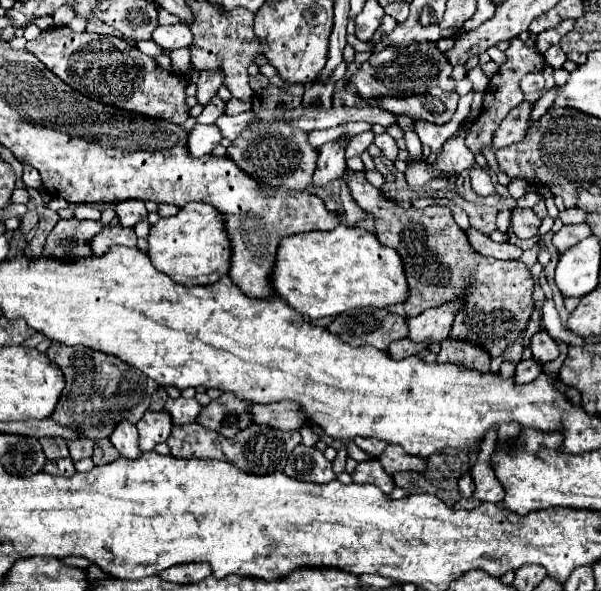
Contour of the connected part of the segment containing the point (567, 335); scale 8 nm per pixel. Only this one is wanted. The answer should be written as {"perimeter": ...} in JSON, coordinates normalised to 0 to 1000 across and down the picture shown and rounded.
{"perimeter":[[[907,506],[903,513],[903,550],[910,557],[910,563],[920,570],[920,574],[930,574],[943,584],[970,584],[970,570],[957,567],[953,560],[943,560],[937,550],[933,550],[933,540],[927,533],[927,523],[923,523],[923,513],[920,506]]]}

